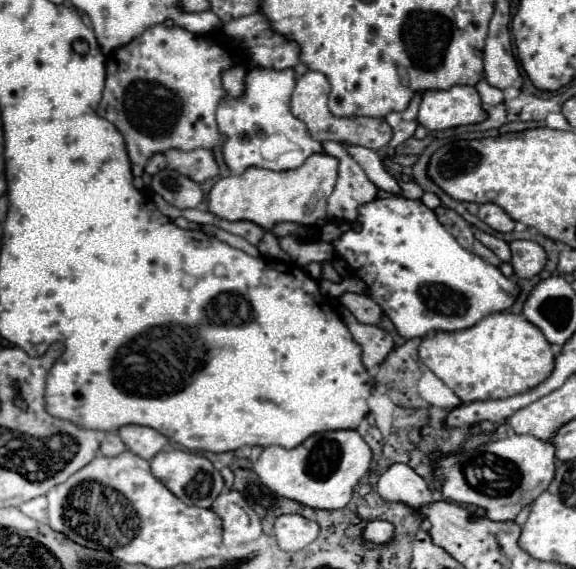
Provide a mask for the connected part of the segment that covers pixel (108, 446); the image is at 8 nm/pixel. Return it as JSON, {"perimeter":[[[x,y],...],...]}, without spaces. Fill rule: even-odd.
{"perimeter":[[[111,432],[111,434],[107,434],[105,436],[105,440],[101,442],[101,454],[103,456],[119,456],[121,452],[125,452],[127,450],[127,446],[123,444],[123,440],[119,438],[119,434],[115,434],[115,432]]]}

